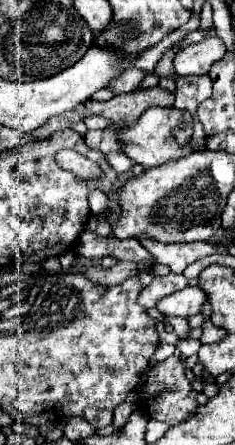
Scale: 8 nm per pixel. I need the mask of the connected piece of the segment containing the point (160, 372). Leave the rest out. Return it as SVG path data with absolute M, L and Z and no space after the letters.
M170 356L162 362L156 362L152 366L148 366L141 373L140 381L135 387L138 392L138 400L136 400L136 410L140 410L144 414L144 410L150 414L152 420L160 420L166 422L168 426L180 424L184 420L188 420L192 414L196 414L198 406L208 402L208 396L202 392L196 392L190 386L190 380L186 378L186 370L184 370L184 362L178 356Z

